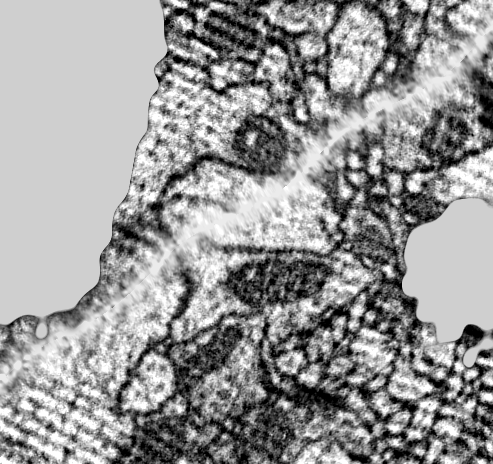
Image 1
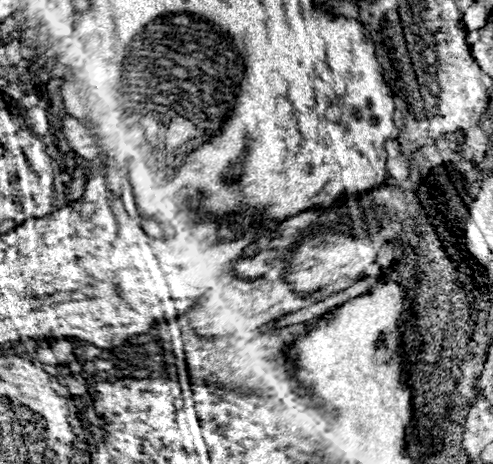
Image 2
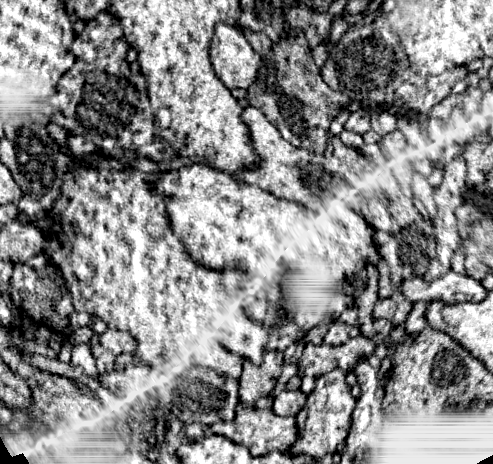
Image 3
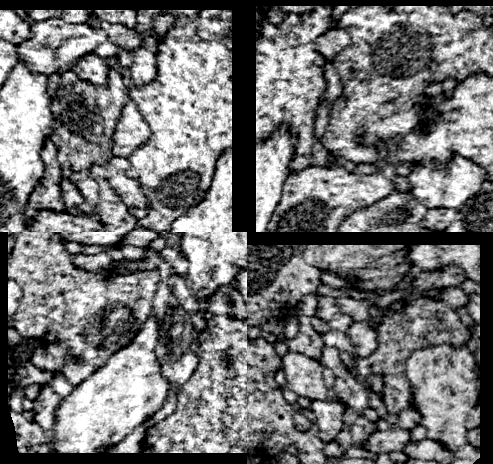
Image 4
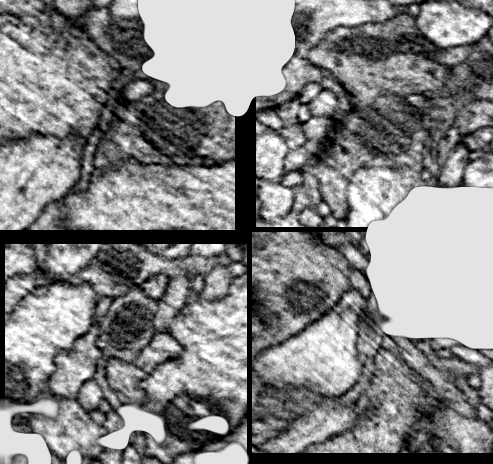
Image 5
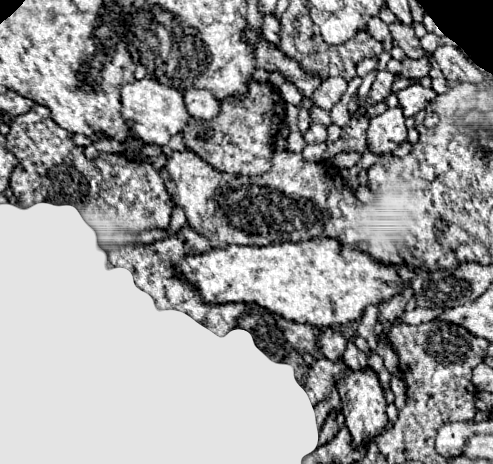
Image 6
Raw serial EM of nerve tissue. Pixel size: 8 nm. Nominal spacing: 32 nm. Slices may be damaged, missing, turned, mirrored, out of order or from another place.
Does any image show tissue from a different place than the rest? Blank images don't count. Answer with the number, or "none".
2

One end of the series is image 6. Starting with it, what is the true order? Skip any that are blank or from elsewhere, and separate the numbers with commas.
6, 4, 1, 5, 3

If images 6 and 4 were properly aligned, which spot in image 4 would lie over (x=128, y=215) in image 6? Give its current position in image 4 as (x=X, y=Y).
(x=350, y=111)

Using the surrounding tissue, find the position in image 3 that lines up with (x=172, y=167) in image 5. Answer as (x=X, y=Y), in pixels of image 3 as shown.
(x=149, y=87)

